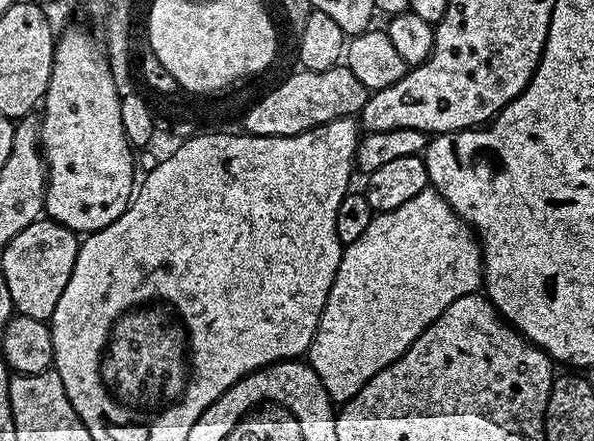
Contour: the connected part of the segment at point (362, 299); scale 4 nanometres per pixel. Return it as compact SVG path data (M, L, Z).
M428 187L393 211L375 213L365 235L345 246L329 299L311 340L309 364L317 371L332 402L351 401L377 371L392 365L441 316L453 299L480 292L482 284L483 250L477 234L455 214L436 189Z

